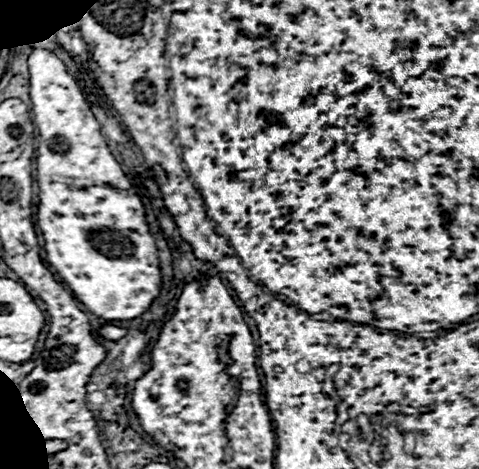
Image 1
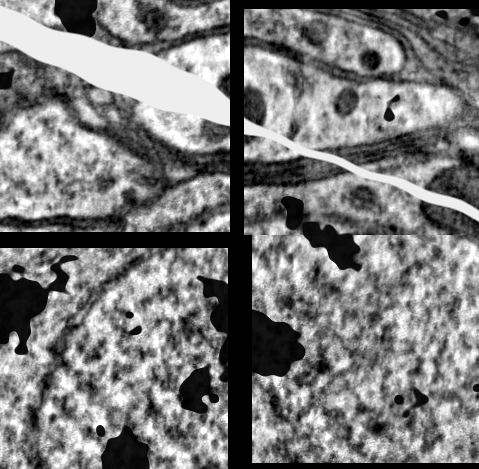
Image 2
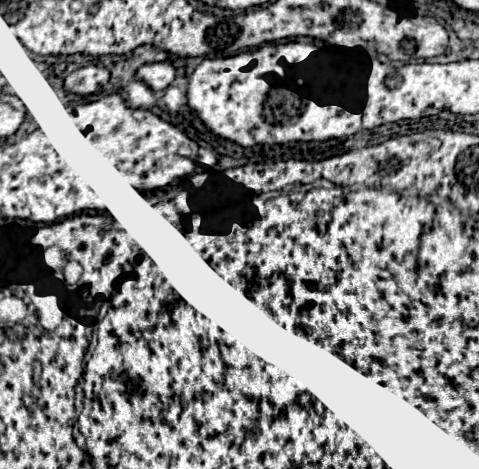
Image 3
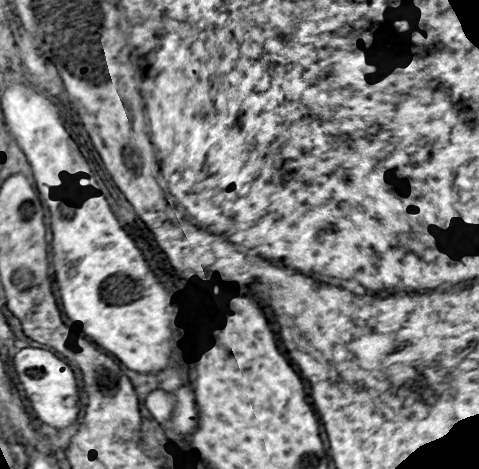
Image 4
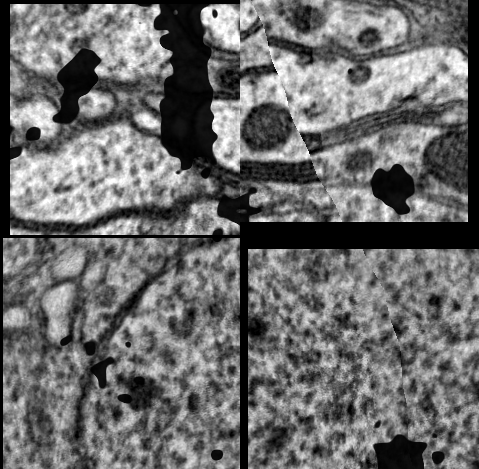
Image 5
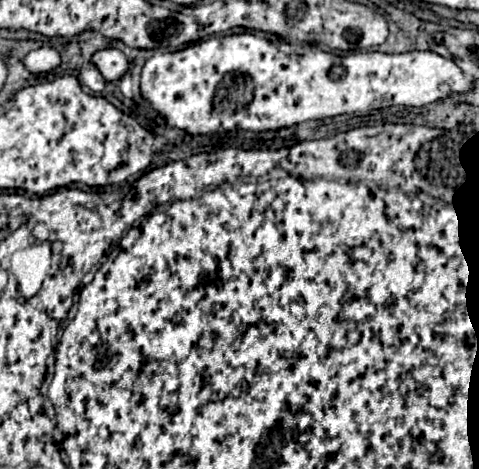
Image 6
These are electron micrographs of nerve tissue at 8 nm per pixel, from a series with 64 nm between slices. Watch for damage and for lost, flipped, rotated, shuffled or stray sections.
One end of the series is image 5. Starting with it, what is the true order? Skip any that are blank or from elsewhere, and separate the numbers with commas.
5, 3, 6, 4, 2, 1

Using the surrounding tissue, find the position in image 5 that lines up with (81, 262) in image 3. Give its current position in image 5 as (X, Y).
(105, 268)

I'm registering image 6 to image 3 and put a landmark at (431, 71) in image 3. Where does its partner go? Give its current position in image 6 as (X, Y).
(373, 60)

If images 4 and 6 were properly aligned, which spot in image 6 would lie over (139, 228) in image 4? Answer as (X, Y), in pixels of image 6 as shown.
(287, 138)

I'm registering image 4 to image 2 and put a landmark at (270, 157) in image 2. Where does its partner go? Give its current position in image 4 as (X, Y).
(131, 252)

